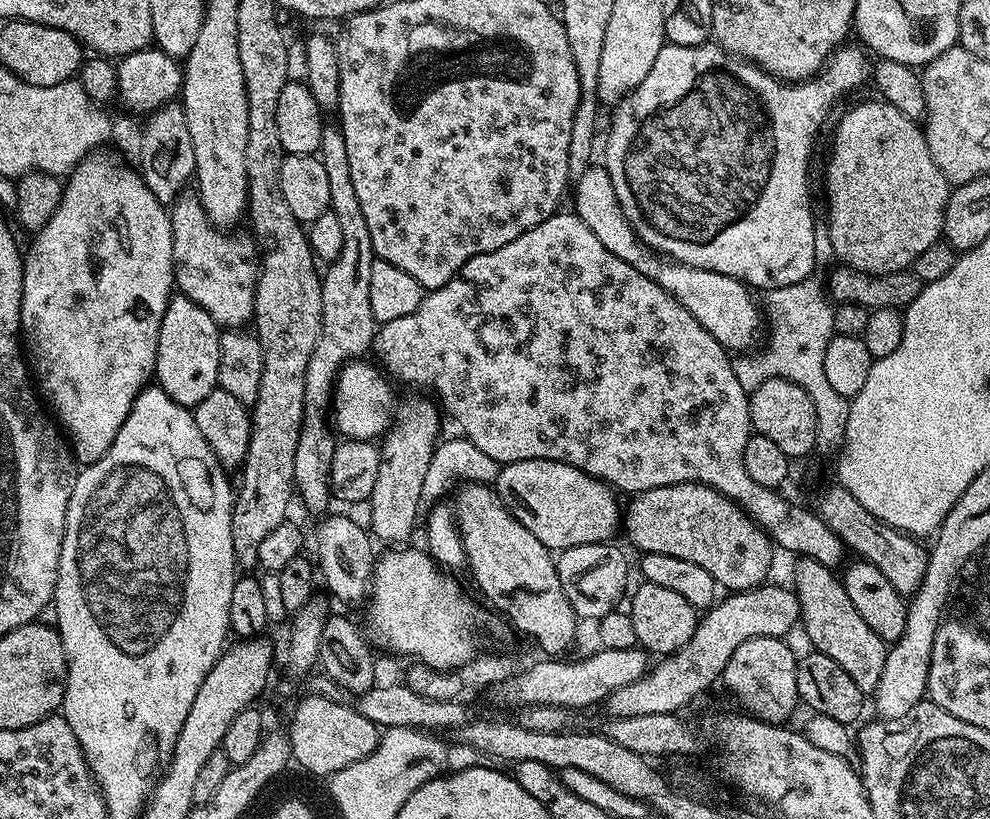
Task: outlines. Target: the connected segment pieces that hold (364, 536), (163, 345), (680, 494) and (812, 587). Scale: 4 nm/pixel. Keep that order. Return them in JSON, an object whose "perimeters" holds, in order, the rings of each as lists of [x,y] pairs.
{"perimeters":[[[[328,514],[316,528],[316,556],[314,564],[322,577],[322,584],[329,588],[344,604],[356,604],[369,595],[372,586],[372,570],[376,566],[377,553],[372,552],[373,537],[369,530],[352,522],[347,514]]],[[[179,294],[169,299],[158,330],[154,380],[160,389],[174,398],[176,404],[195,409],[217,387],[220,333],[219,325],[193,300]]],[[[675,484],[658,486],[654,490],[635,493],[632,500],[622,512],[622,532],[637,548],[637,553],[653,552],[654,554],[671,554],[686,562],[695,562],[707,570],[710,578],[716,580],[721,589],[729,593],[746,592],[760,587],[769,579],[768,571],[772,568],[774,544],[764,531],[753,522],[730,498],[705,484]]],[[[809,556],[799,557],[795,562],[797,564],[792,568],[791,583],[800,603],[800,624],[808,635],[809,642],[812,643],[809,645],[815,651],[826,654],[826,658],[834,658],[834,662],[838,662],[838,666],[842,666],[842,670],[850,674],[850,679],[854,681],[854,686],[858,686],[858,690],[865,694],[875,693],[878,678],[882,678],[882,666],[886,666],[889,645],[882,638],[878,638],[878,634],[874,634],[874,630],[866,626],[862,614],[854,610],[854,602],[850,602],[850,594],[846,594],[843,579],[833,569],[822,566],[822,562],[814,562],[814,558]]]]}

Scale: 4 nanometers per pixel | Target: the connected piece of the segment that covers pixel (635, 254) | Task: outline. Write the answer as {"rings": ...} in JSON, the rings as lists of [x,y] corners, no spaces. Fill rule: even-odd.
{"rings":[[[593,163],[592,167],[586,170],[586,174],[582,174],[582,178],[574,182],[574,188],[576,216],[582,218],[586,226],[590,226],[590,231],[598,237],[598,242],[602,242],[602,246],[606,246],[606,250],[610,250],[610,254],[634,266],[634,270],[638,270],[641,276],[658,282],[662,290],[666,290],[674,299],[682,302],[682,306],[690,310],[690,314],[694,314],[694,318],[707,332],[714,334],[714,338],[723,348],[736,354],[744,354],[757,347],[755,344],[760,336],[760,324],[762,328],[762,308],[761,305],[760,308],[756,305],[756,300],[752,297],[755,295],[743,280],[677,264],[675,260],[665,258],[640,243],[626,214],[622,214],[622,206],[618,206],[618,194],[614,194],[614,184],[610,182],[610,174],[603,163]]]}

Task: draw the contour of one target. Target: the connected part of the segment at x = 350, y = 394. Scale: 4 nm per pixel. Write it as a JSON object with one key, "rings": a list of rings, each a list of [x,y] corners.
{"rings":[[[364,358],[351,360],[340,369],[332,394],[331,411],[334,413],[335,431],[339,435],[341,432],[341,437],[372,442],[383,437],[394,419],[393,385],[385,379],[375,363],[367,364],[366,361]]]}

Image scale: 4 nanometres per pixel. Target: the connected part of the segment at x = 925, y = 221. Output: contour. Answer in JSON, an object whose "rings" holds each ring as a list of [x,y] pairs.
{"rings":[[[873,98],[865,104],[856,104],[837,122],[824,184],[828,187],[826,231],[835,259],[841,265],[870,275],[888,275],[911,269],[914,258],[918,258],[926,246],[941,239],[949,182],[942,170],[934,166],[934,158],[930,158],[923,127],[906,118],[902,110],[894,110],[885,100]]]}

